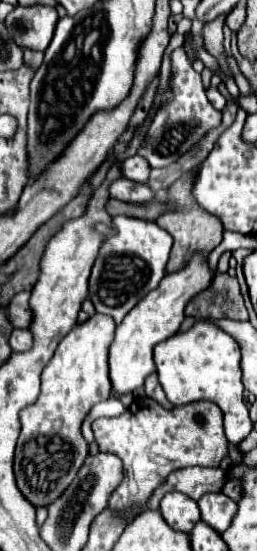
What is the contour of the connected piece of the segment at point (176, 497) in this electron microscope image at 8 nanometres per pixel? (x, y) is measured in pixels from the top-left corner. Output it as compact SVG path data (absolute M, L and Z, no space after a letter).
M170 492L160 502L160 512L168 526L180 532L190 532L196 522L200 522L200 510L196 500L186 498L184 494Z

